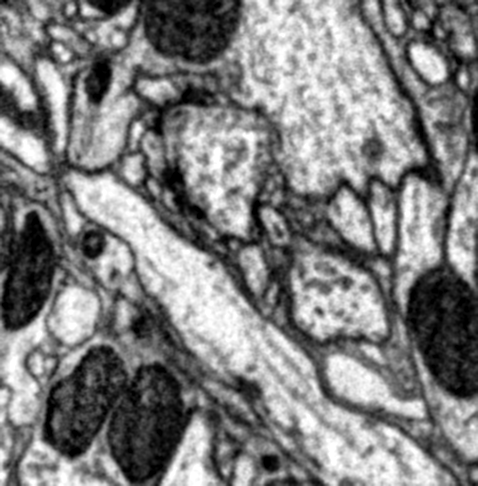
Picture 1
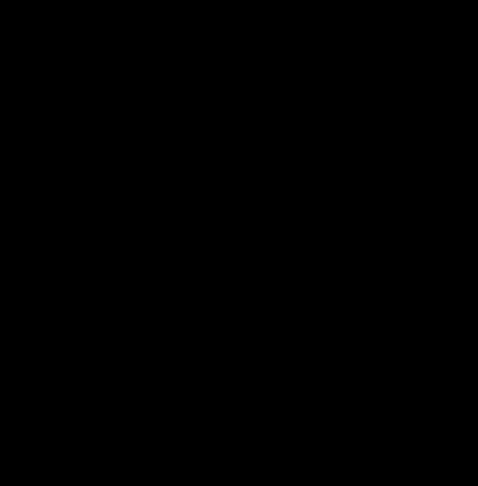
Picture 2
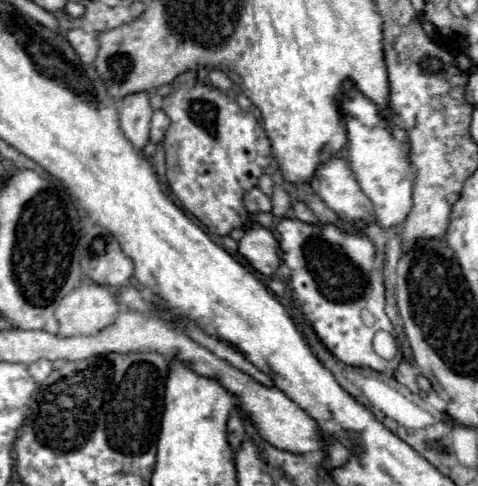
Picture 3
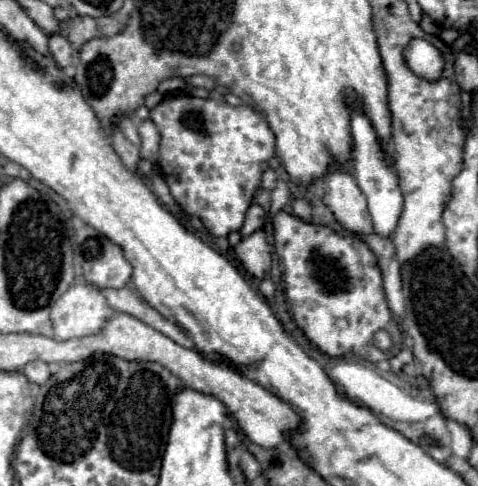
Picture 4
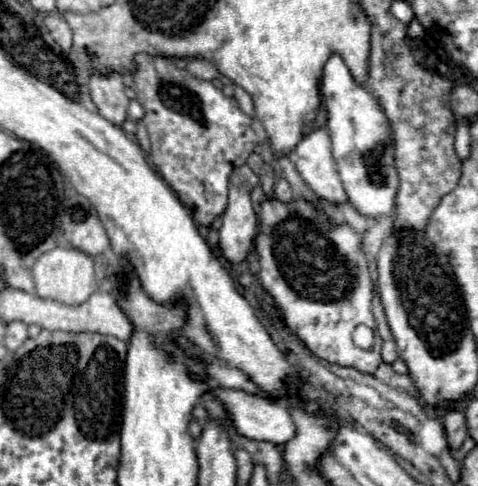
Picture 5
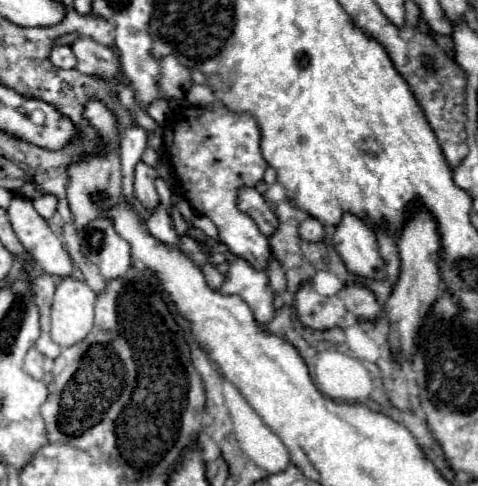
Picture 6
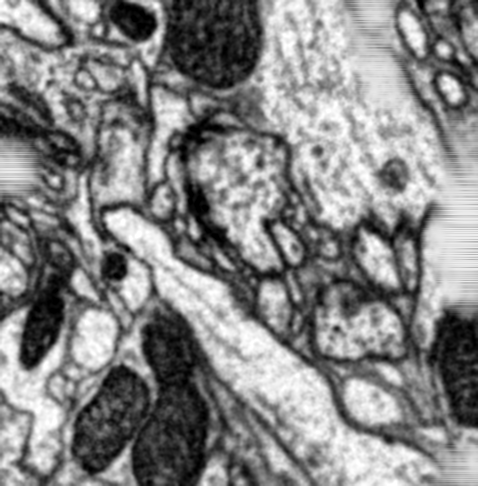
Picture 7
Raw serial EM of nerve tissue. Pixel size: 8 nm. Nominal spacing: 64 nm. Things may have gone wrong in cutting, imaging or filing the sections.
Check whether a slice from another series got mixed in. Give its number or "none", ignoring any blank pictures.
none

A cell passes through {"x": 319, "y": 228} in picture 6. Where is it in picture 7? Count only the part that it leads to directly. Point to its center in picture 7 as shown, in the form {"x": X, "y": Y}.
{"x": 330, "y": 249}

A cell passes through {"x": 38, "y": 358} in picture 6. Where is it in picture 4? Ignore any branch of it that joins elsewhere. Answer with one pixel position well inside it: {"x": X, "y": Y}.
{"x": 38, "y": 372}

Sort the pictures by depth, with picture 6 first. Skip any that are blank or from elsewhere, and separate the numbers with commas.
6, 7, 1, 4, 3, 5

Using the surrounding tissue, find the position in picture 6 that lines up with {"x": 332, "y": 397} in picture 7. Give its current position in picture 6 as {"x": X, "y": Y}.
{"x": 310, "y": 372}

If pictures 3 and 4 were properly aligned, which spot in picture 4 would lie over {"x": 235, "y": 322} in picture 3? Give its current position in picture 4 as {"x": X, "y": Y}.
{"x": 227, "y": 330}

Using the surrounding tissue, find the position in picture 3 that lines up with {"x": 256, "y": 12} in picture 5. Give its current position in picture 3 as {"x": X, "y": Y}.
{"x": 272, "y": 24}

